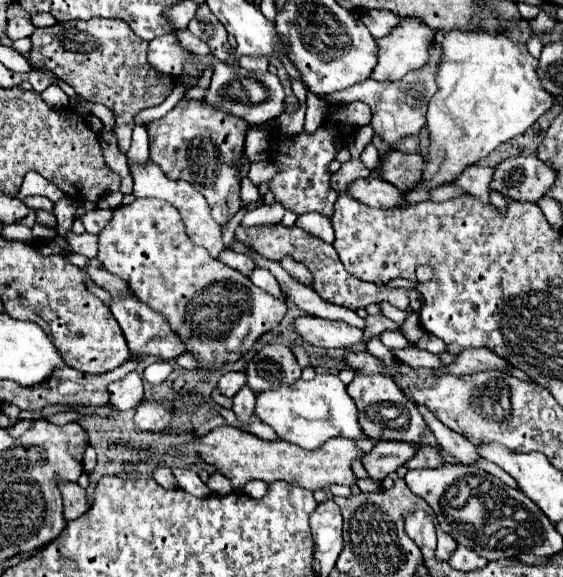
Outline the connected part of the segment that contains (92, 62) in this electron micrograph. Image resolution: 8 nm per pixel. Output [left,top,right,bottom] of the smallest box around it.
[30,18,174,152]

